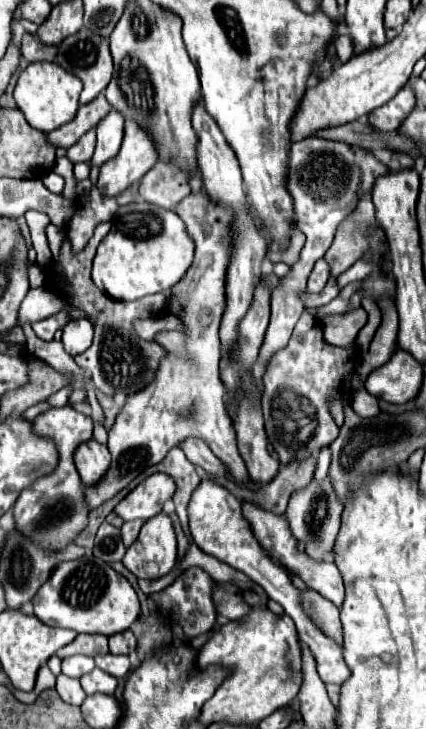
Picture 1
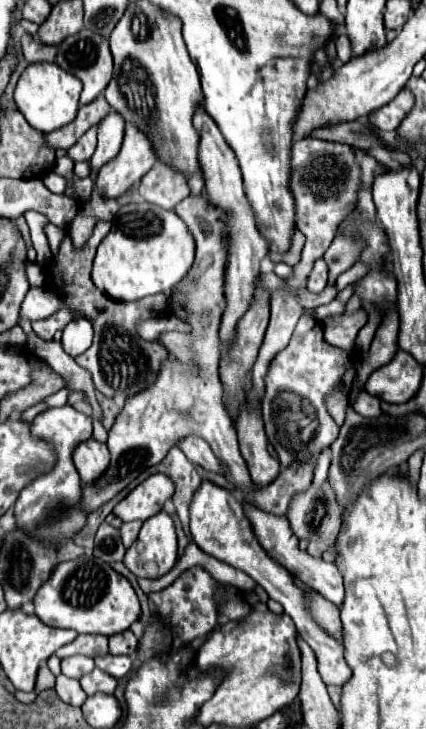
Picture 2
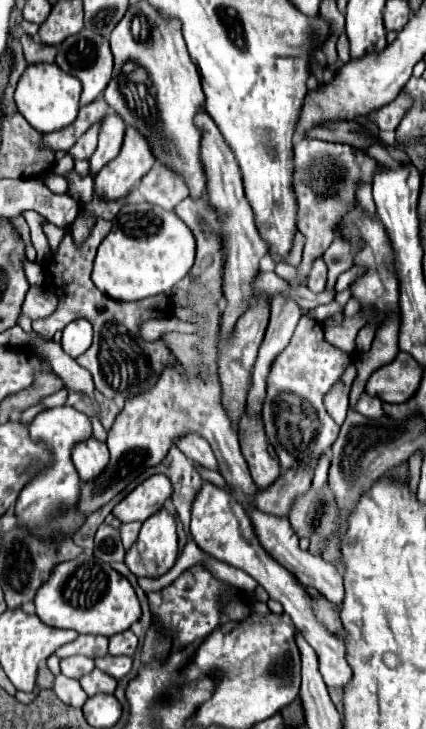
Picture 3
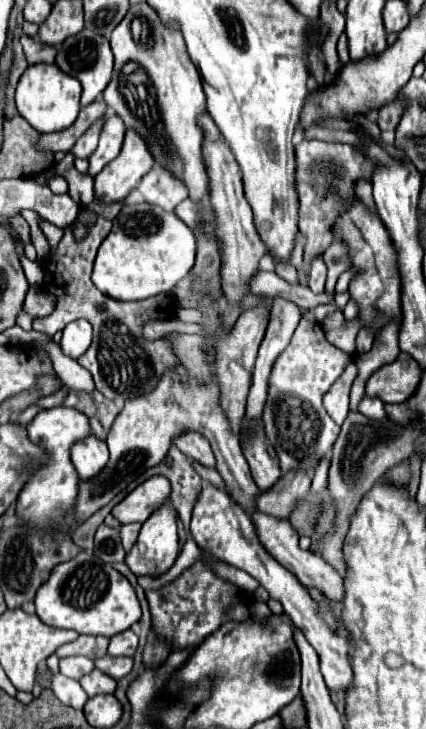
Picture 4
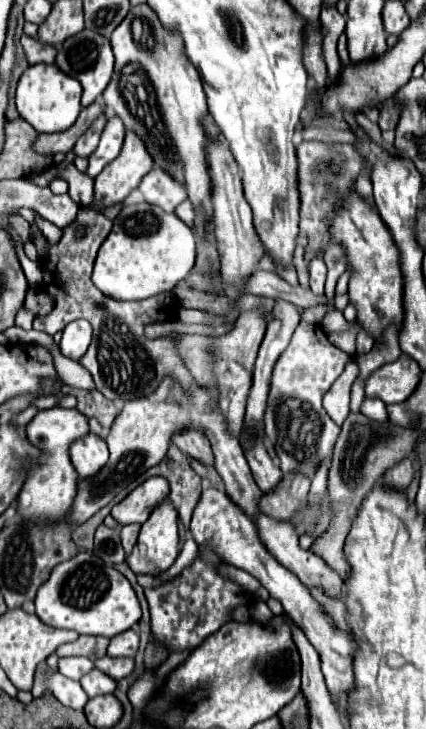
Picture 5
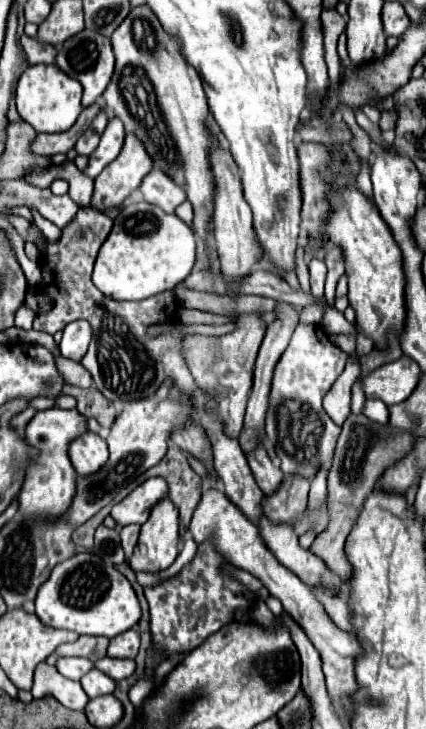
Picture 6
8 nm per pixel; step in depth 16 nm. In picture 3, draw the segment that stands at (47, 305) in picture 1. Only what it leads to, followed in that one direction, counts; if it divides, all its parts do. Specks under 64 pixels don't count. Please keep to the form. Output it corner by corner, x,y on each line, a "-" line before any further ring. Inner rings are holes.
30,288
22,304
22,314
30,320
40,320
50,316
58,308
58,296
44,288

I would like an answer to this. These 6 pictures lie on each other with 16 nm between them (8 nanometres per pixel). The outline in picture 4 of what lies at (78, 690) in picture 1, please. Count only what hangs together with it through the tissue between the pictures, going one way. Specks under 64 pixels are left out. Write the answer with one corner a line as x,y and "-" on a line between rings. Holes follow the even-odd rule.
54,674
52,676
52,684
50,684
50,690
58,696
58,700
66,706
72,706
72,708
82,708
84,702
88,700
86,692
82,690
80,682
78,680
72,680
72,678
66,678
62,674

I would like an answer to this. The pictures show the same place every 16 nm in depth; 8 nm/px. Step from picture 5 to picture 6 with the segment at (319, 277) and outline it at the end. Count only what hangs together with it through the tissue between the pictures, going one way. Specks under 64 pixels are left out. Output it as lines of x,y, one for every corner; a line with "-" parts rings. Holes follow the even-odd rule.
312,258
310,264
310,288
314,296
322,296
324,294
324,286
327,275
327,267
322,260

